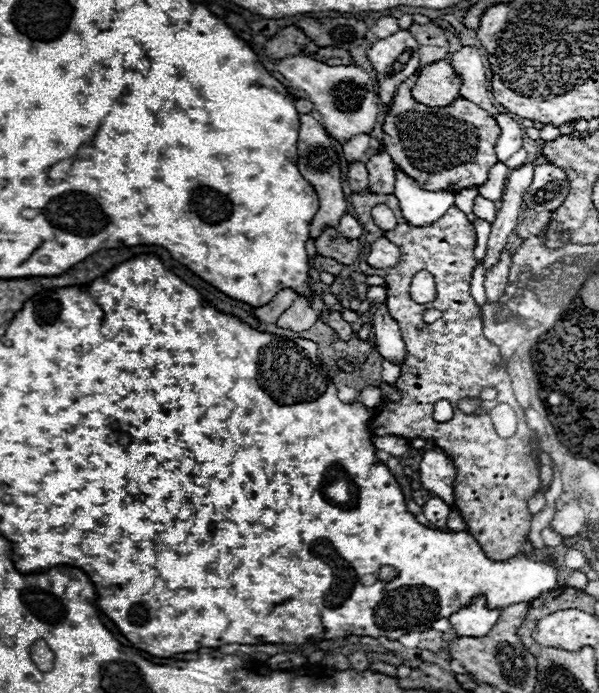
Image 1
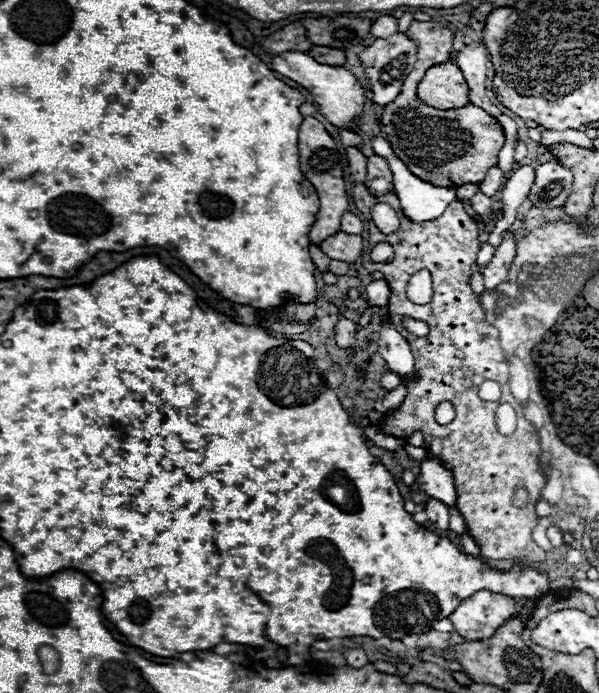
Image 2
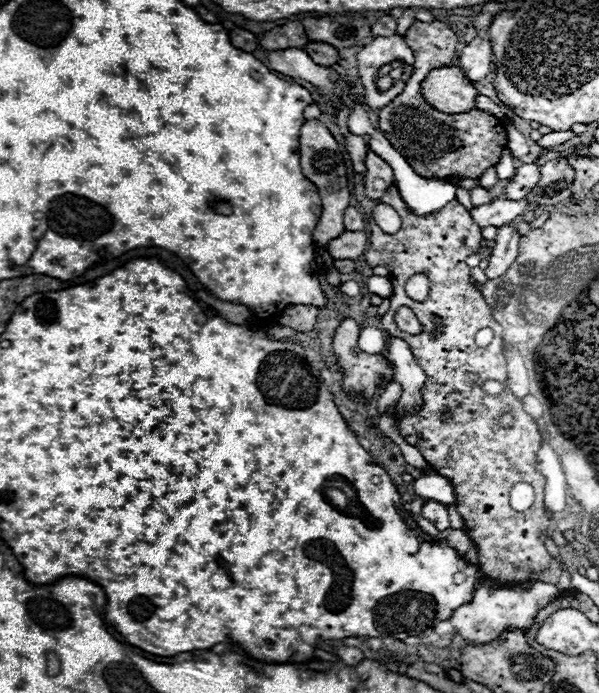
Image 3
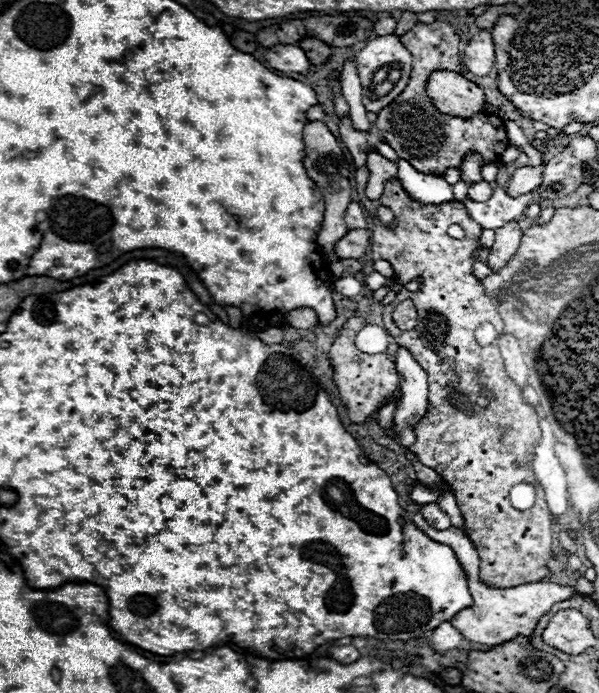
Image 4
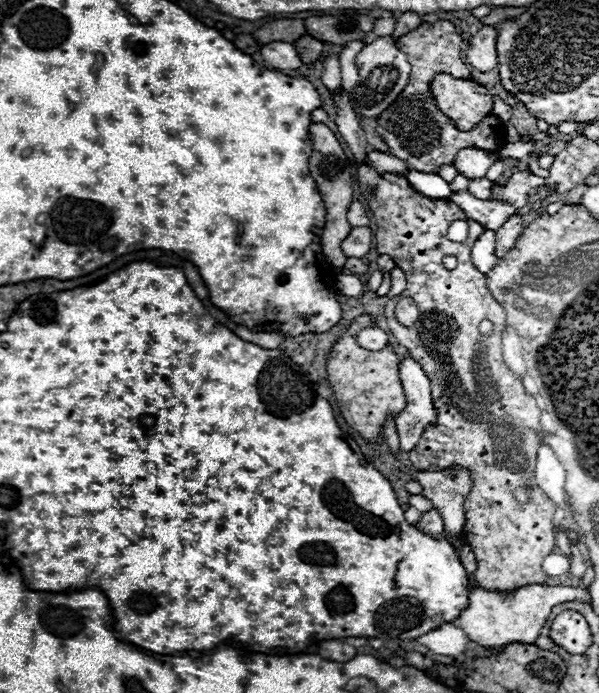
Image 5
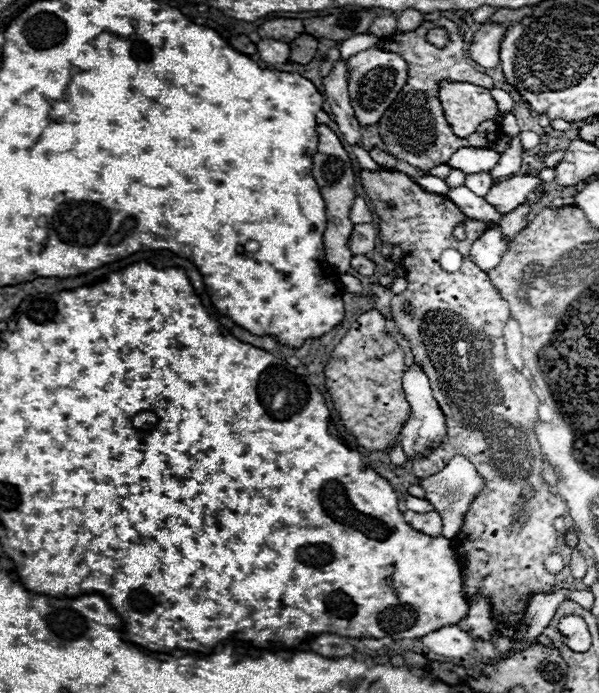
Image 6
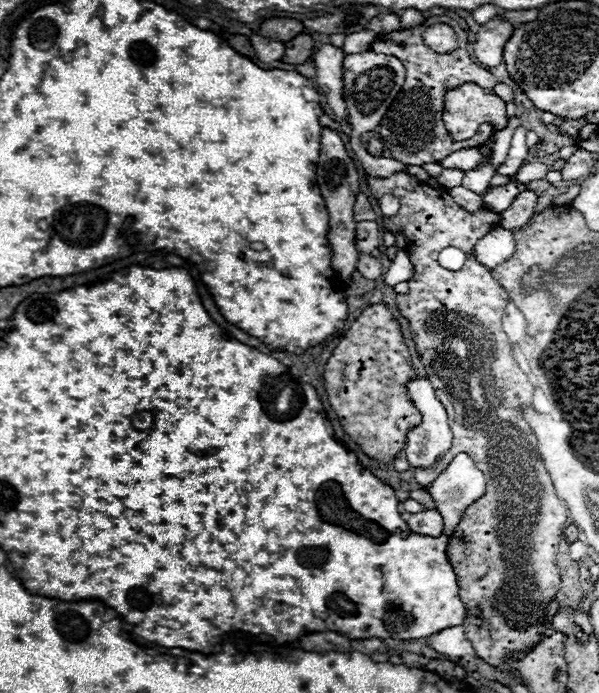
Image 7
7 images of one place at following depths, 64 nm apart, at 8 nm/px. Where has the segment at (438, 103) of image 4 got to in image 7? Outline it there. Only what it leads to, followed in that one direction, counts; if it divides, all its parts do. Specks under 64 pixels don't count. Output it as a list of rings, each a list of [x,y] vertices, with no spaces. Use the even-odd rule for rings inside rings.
[[[462,84],[462,86],[454,88],[454,90],[450,90],[450,94],[446,94],[446,102],[444,102],[444,126],[450,132],[452,140],[462,142],[462,140],[472,138],[472,134],[484,122],[492,124],[494,130],[502,130],[508,124],[506,102],[500,96],[496,96],[492,90],[480,88],[478,84]]]

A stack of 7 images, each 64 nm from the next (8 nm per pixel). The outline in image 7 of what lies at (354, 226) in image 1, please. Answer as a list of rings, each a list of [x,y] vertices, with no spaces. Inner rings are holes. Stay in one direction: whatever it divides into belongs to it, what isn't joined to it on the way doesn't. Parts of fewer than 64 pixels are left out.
[[[362,192],[356,196],[356,204],[354,204],[354,218],[356,218],[356,222],[366,220],[366,218],[376,220],[376,212],[374,212],[374,208],[372,208],[372,204],[370,204],[368,196],[366,196],[366,194],[362,194]]]

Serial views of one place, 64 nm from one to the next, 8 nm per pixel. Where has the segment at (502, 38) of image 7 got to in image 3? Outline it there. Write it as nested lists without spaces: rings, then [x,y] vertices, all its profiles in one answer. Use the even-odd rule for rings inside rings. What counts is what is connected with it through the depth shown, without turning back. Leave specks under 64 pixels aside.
[[[476,36],[470,44],[460,52],[460,66],[464,68],[470,80],[482,80],[490,72],[490,62],[494,62],[492,44],[488,38]]]

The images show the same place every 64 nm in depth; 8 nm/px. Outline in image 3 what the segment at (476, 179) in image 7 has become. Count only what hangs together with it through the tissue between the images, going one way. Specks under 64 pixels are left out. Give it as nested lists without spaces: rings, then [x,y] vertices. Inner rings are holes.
[[[482,186],[472,188],[472,190],[470,190],[470,198],[472,198],[472,204],[486,204],[486,202],[492,200],[490,192],[488,192],[486,188],[482,188]]]

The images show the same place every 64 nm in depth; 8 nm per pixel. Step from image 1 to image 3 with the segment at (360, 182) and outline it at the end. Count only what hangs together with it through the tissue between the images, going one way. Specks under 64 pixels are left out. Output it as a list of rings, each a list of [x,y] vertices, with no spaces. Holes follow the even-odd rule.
[[[350,134],[346,136],[346,150],[350,154],[350,160],[352,160],[352,166],[354,166],[354,172],[366,172],[366,166],[364,166],[364,160],[366,160],[366,140],[362,136],[356,136],[356,134]]]

